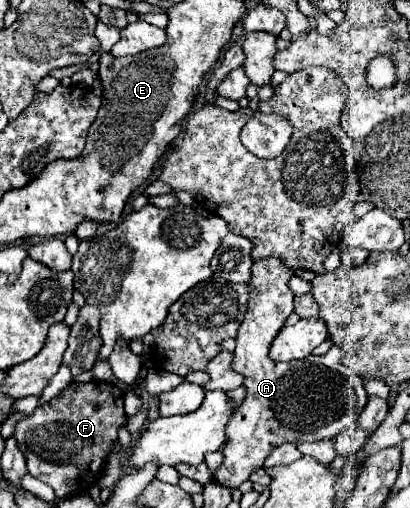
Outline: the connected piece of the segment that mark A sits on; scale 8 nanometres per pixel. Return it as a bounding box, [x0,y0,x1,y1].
[214,257,368,489]

